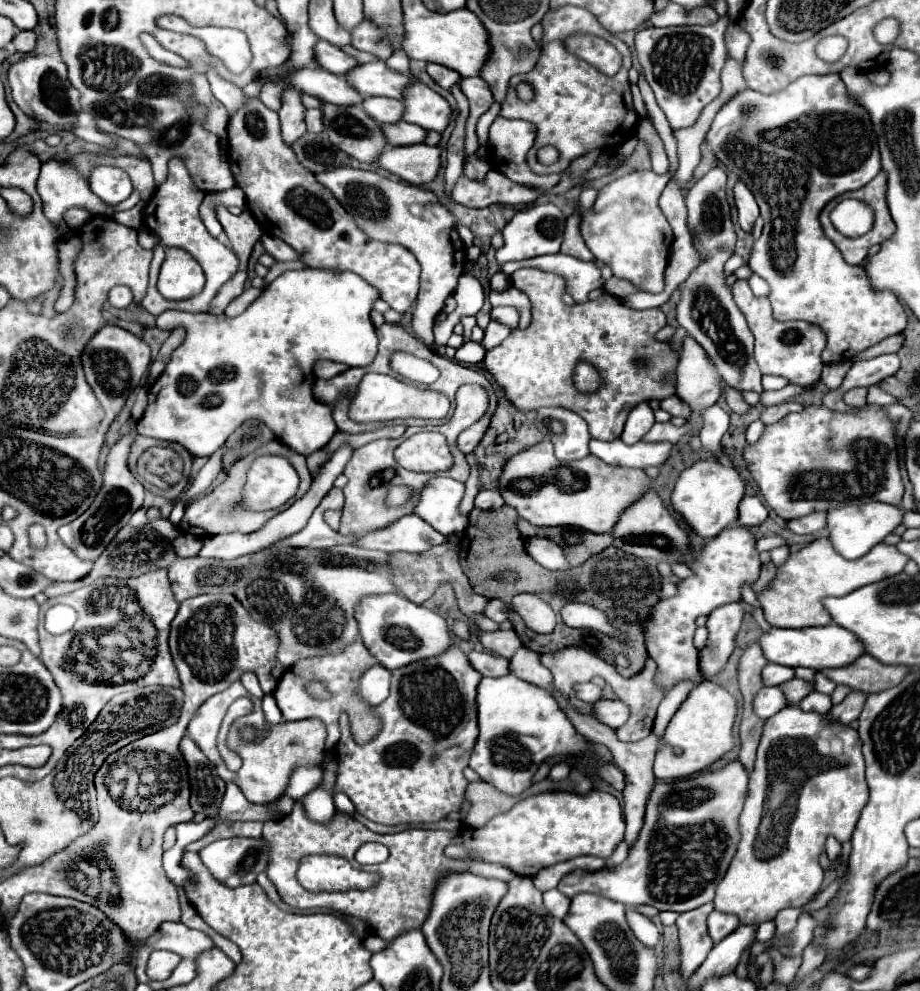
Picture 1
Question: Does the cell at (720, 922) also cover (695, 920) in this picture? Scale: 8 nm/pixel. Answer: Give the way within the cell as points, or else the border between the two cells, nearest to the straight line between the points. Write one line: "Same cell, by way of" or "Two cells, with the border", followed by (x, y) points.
Two cells, with the border (714, 944), (714, 941), (711, 939), (711, 936), (709, 935), (706, 922), (708, 916), (715, 910)

